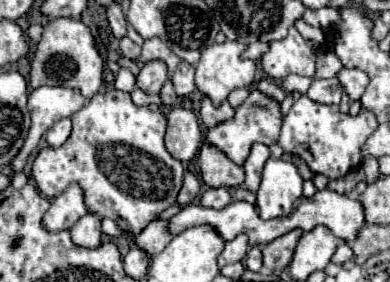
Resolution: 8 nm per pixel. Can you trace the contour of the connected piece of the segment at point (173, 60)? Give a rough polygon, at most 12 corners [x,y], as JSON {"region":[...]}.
{"region":[[145,39],[139,57],[143,63],[161,59],[169,73],[179,57],[159,39]]}

